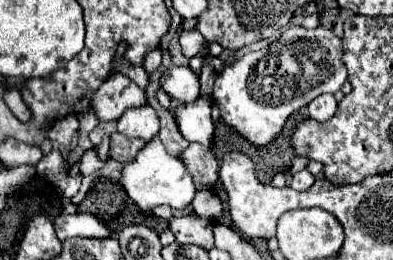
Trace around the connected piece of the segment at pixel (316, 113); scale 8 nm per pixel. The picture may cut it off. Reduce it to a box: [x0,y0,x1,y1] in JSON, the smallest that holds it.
[309,94,337,122]

